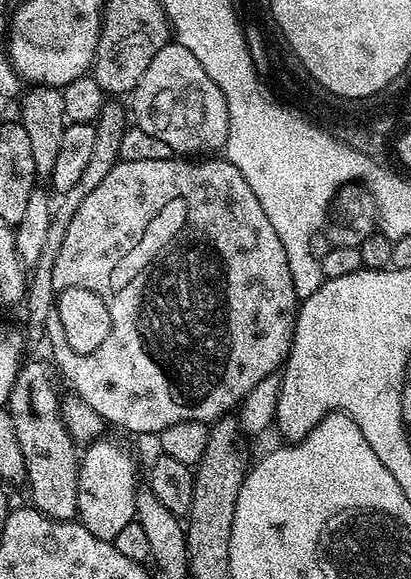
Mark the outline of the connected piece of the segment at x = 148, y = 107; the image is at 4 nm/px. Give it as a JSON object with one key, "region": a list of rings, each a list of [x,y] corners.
{"region":[[[169,43],[165,47],[161,47],[161,51],[157,51],[157,55],[153,55],[153,60],[150,61],[149,67],[145,67],[145,75],[141,75],[131,99],[130,108],[135,108],[135,115],[133,111],[134,124],[141,131],[149,131],[149,135],[154,135],[156,139],[169,143],[172,154],[211,155],[214,154],[211,153],[214,149],[222,150],[227,144],[229,107],[225,95],[221,91],[221,87],[217,87],[217,83],[213,83],[213,79],[209,79],[209,71],[205,71],[205,67],[201,67],[201,63],[197,63],[193,51],[188,51],[178,43]]]}

